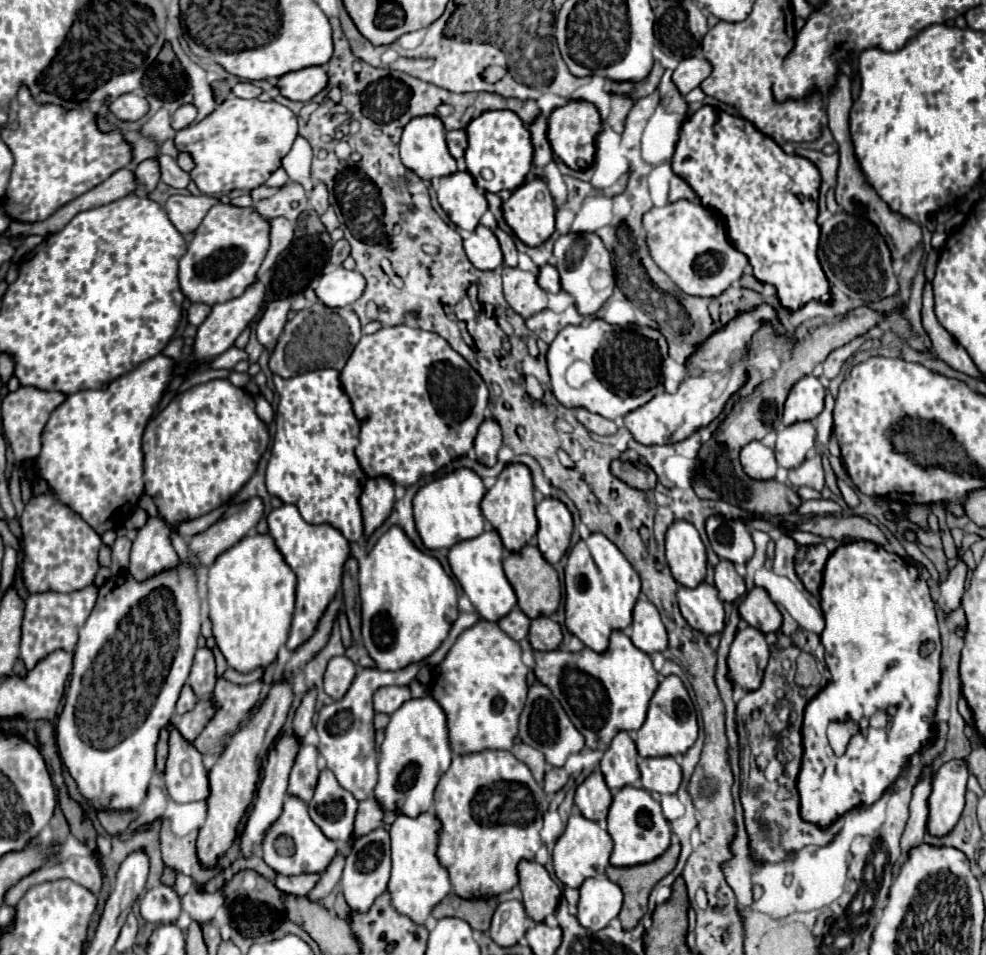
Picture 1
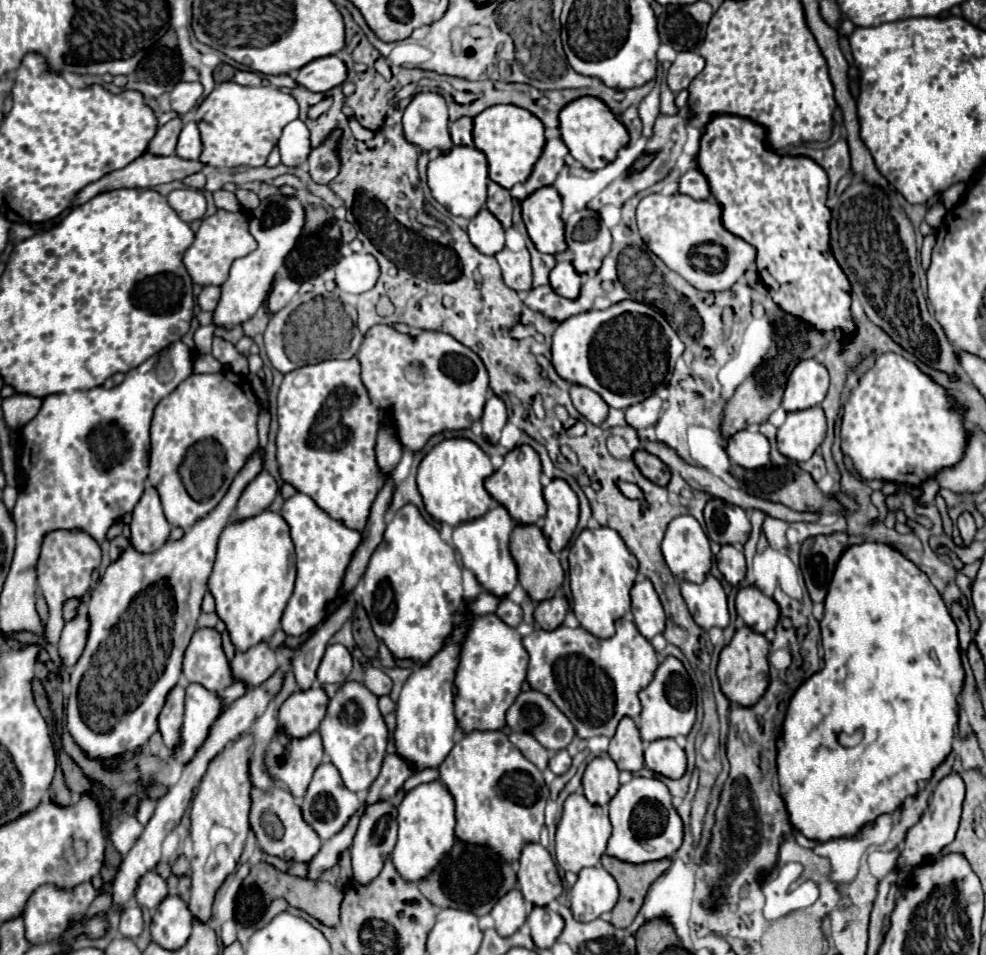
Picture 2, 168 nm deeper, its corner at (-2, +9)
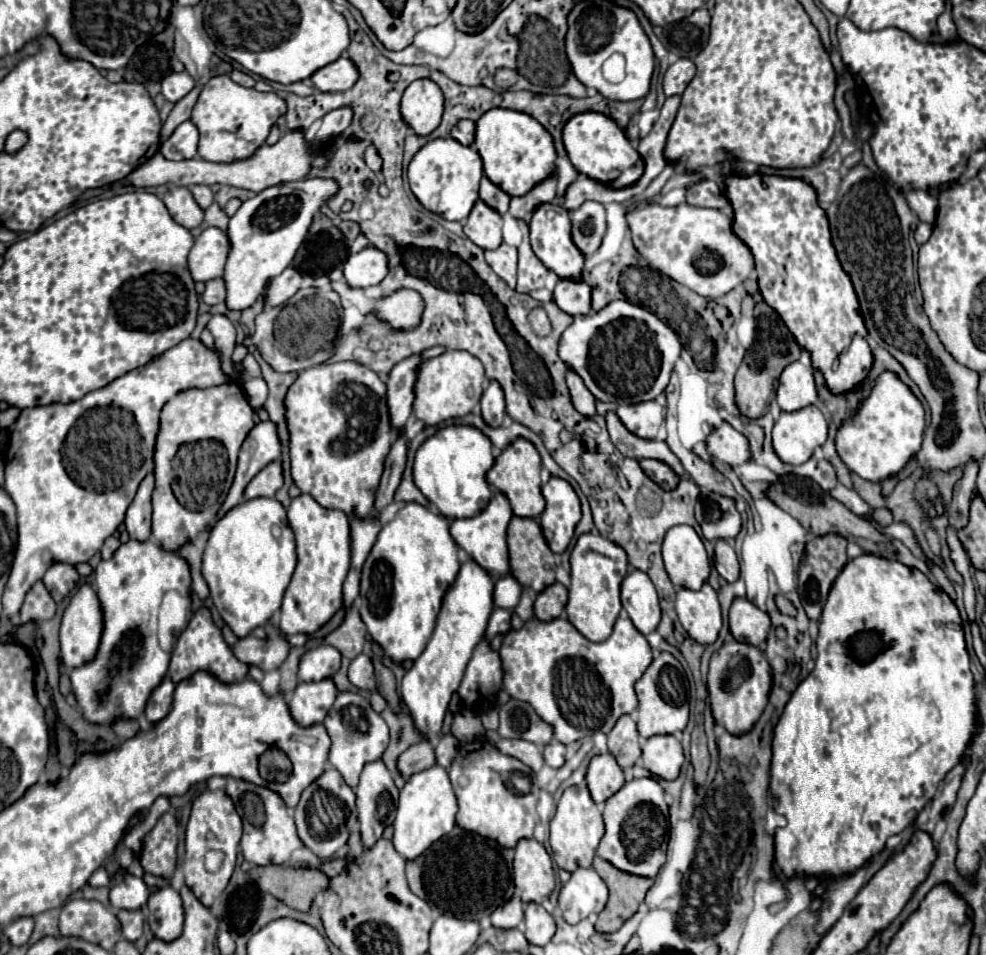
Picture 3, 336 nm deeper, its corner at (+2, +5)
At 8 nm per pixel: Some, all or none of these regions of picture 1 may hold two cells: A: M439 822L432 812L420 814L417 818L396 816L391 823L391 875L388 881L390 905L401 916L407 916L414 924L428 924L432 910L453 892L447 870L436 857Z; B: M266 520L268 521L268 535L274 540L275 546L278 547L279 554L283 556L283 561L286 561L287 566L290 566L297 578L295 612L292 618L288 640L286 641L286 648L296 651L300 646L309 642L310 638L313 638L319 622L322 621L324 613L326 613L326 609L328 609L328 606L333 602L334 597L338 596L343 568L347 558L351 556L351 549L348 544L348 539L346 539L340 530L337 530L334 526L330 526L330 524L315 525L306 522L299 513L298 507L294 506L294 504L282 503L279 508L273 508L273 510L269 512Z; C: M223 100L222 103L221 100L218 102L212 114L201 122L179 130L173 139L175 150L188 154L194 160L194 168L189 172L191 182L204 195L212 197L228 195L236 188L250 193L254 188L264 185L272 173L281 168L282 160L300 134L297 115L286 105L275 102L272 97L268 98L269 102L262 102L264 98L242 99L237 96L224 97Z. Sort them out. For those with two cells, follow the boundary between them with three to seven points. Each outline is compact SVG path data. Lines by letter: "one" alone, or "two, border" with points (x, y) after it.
A: one
B: one
C: one

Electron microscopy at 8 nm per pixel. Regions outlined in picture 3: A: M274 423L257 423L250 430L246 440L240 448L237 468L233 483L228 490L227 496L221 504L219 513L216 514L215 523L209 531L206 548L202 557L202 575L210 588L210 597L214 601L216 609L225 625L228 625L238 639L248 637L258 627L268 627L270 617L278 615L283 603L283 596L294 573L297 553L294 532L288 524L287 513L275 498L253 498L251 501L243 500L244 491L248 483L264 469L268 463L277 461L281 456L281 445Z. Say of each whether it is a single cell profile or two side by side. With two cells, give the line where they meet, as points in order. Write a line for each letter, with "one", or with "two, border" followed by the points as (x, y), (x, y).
A: two, border (242, 499), (229, 509), (216, 521)

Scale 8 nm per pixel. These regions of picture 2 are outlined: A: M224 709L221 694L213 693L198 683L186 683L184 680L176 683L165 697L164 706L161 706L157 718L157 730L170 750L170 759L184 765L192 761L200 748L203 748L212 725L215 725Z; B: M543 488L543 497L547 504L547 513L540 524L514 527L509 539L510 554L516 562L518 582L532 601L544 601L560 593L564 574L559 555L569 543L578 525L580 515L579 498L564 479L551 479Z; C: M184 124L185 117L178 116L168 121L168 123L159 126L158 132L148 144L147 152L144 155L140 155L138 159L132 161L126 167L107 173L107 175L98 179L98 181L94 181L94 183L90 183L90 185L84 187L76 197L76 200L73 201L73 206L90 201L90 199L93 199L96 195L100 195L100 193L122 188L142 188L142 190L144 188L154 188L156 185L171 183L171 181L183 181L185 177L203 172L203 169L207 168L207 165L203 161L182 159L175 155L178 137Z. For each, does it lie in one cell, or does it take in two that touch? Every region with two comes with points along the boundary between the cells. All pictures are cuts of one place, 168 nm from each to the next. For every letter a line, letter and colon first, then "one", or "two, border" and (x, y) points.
A: two, border (186, 683), (179, 740), (171, 750)
B: two, border (540, 524), (549, 548), (558, 555)
C: two, border (147, 152), (163, 155), (174, 154)

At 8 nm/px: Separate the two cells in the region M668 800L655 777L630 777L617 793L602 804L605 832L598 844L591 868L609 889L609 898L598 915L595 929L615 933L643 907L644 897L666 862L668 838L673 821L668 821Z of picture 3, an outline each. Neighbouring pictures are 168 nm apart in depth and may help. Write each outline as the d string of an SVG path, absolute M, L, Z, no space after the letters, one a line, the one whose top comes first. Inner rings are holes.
M630 777L617 793L602 804L605 832L596 854L632 875L655 878L666 862L668 838L673 821L668 821L668 800L655 777Z
M594 856L591 868L609 889L608 901L598 915L595 929L600 933L615 933L627 919L642 909L644 897L655 879L620 871L600 856Z

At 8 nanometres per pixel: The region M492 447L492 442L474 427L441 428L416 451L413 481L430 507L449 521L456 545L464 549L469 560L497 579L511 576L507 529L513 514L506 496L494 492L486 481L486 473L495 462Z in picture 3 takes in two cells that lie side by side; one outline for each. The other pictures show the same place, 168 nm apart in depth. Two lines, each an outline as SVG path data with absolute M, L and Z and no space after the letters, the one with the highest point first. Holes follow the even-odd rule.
M462 425L441 428L416 451L413 481L430 507L449 522L475 517L491 501L494 490L486 481L486 473L495 462L492 447L479 429Z
M494 492L491 501L480 514L467 519L455 519L449 522L449 532L458 547L464 549L469 560L485 569L493 579L511 576L509 549L507 547L507 529L512 519L512 509L505 495Z

